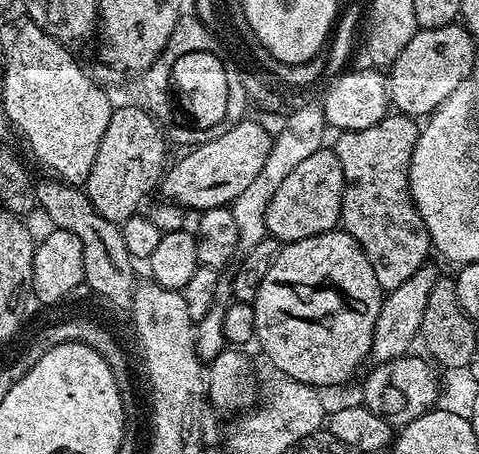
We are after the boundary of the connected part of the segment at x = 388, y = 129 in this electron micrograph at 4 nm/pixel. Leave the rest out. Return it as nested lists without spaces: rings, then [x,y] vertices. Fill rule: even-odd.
[[[388,113],[369,129],[341,132],[332,143],[346,182],[341,226],[362,246],[386,293],[404,285],[432,255],[430,234],[410,195],[410,162],[420,130],[414,123],[409,115]]]

